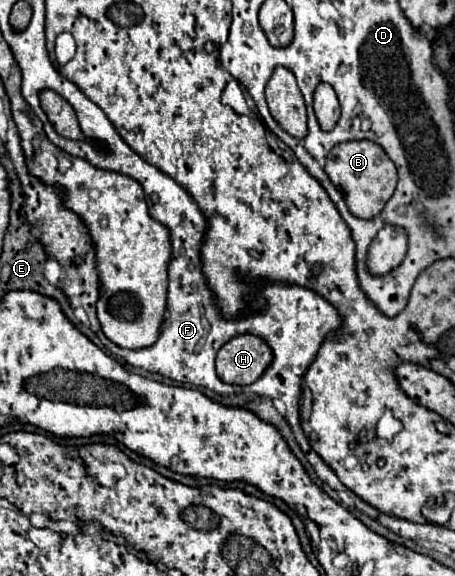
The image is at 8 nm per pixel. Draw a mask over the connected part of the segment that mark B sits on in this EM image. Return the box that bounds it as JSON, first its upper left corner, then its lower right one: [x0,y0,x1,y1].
[324,139,396,219]

